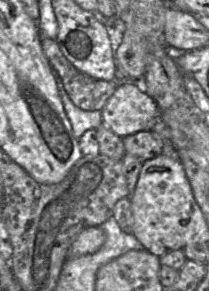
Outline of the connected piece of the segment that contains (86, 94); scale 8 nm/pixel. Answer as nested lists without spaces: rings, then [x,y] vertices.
[[[42,36],[42,48],[58,81],[73,104],[87,111],[101,110],[119,85],[116,80],[95,79],[78,70],[63,56],[55,40]]]

